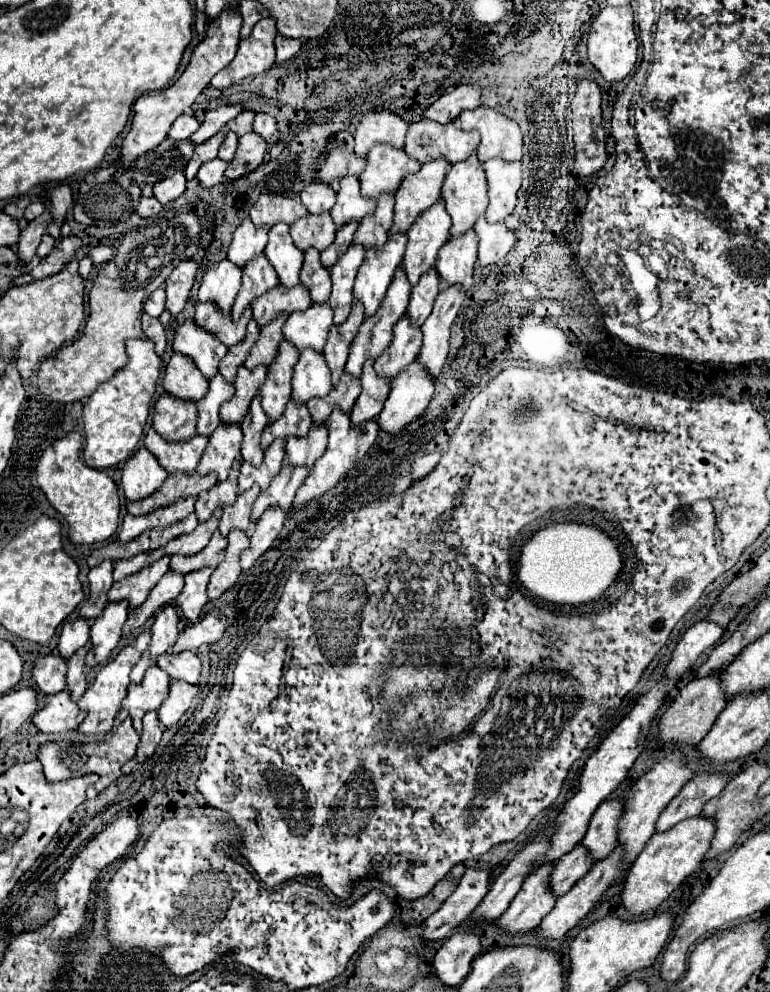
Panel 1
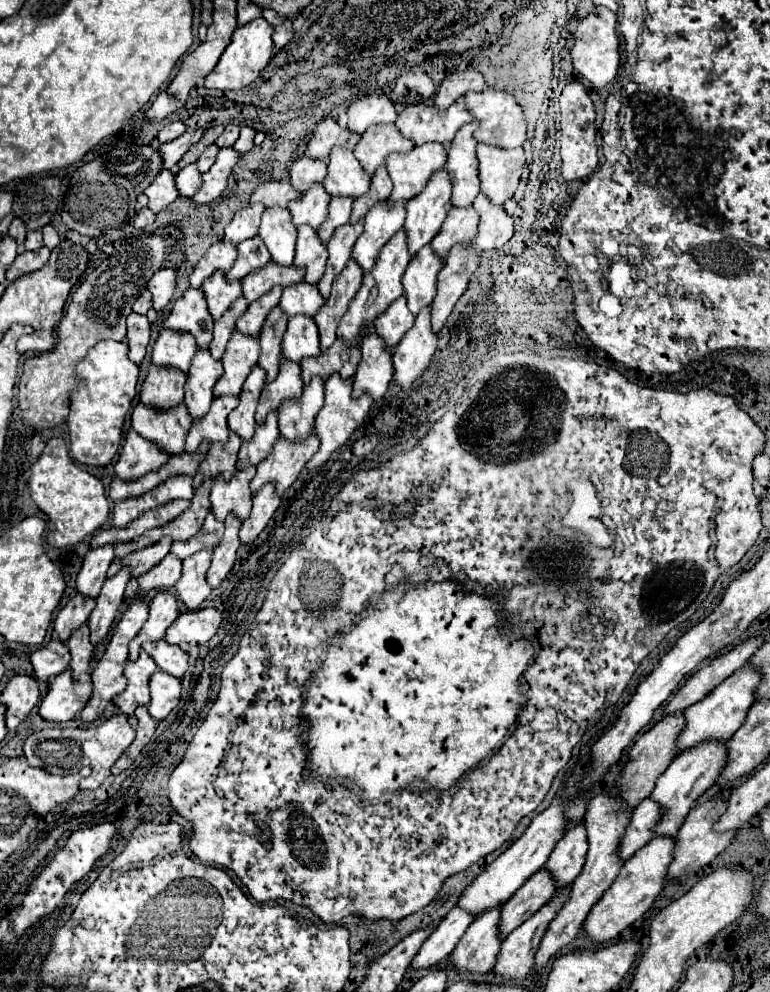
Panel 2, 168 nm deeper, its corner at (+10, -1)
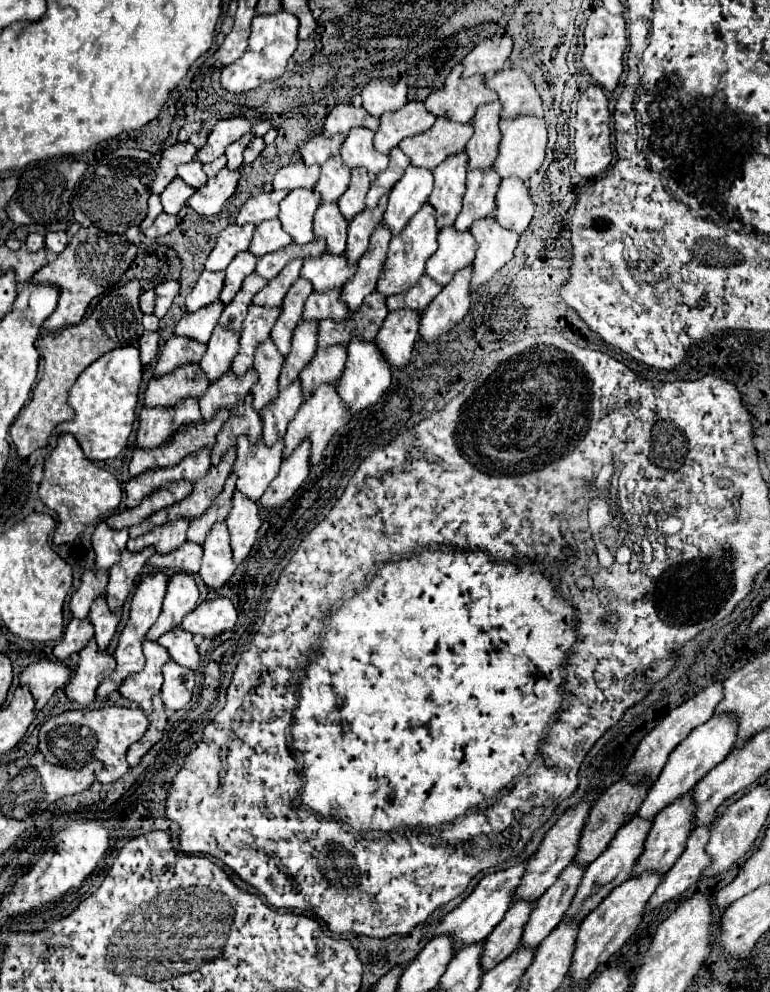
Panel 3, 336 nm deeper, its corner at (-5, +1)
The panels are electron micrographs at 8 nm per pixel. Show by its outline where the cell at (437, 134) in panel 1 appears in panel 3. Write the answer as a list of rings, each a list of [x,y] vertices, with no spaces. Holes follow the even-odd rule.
[[[457,65],[445,79],[445,85],[427,95],[425,107],[435,117],[455,119],[457,123],[471,123],[477,107],[495,101],[497,95],[487,89],[481,75],[461,79],[461,71],[463,65]]]

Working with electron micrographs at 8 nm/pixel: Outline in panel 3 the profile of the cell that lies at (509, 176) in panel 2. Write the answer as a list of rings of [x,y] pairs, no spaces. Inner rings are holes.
[[[517,117],[517,119],[501,119],[501,143],[499,155],[495,161],[495,171],[501,177],[515,175],[521,181],[527,181],[533,173],[539,171],[545,159],[545,145],[547,145],[547,127],[545,121],[539,117]]]

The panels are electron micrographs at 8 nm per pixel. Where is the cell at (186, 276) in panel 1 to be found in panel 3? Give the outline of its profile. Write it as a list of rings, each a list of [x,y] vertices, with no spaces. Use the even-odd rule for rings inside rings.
[[[165,281],[161,285],[155,287],[155,293],[157,293],[157,301],[155,301],[155,315],[159,319],[165,317],[165,313],[169,311],[175,295],[179,293],[179,281]]]

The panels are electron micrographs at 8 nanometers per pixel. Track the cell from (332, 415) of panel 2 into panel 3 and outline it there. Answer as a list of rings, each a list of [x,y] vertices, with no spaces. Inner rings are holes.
[[[351,339],[351,343],[347,347],[347,365],[345,365],[345,371],[337,385],[337,391],[347,407],[347,413],[351,417],[355,417],[355,415],[359,415],[359,411],[375,405],[387,393],[389,385],[391,385],[391,371],[387,367],[385,359],[379,355],[375,341],[367,343],[367,341]]]

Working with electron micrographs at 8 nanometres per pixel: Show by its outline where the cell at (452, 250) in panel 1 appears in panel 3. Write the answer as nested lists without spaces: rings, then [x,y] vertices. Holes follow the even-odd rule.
[[[489,169],[487,173],[481,171],[467,173],[467,191],[463,195],[463,209],[453,225],[457,231],[469,231],[471,223],[493,215],[495,191],[499,181],[501,179],[493,169]]]

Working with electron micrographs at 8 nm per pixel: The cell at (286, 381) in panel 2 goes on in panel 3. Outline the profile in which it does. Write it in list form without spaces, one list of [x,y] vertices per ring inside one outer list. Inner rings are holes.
[[[301,321],[293,335],[293,347],[287,355],[281,375],[279,375],[279,389],[289,387],[293,381],[299,379],[299,373],[307,363],[311,363],[313,355],[317,351],[317,323]]]

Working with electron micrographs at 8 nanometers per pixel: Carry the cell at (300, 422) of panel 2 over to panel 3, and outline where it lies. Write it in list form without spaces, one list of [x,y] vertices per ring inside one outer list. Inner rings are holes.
[[[341,345],[329,347],[327,351],[317,349],[313,361],[299,375],[303,395],[309,397],[321,385],[337,385],[345,369],[345,359],[347,359],[347,349]]]

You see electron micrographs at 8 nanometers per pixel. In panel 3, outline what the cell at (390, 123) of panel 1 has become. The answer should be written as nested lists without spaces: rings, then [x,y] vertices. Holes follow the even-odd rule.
[[[371,81],[361,91],[363,107],[371,117],[381,117],[387,111],[397,111],[407,103],[407,85],[403,81]]]

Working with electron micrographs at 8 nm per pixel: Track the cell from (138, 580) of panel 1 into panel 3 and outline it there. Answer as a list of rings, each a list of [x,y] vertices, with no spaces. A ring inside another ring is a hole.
[[[185,519],[177,521],[177,523],[165,523],[163,527],[153,529],[151,533],[137,537],[137,539],[129,539],[127,541],[127,549],[131,553],[139,553],[143,551],[143,547],[155,547],[155,551],[159,555],[163,553],[171,553],[175,549],[179,549],[179,545],[183,545],[187,541],[187,527],[189,523]]]

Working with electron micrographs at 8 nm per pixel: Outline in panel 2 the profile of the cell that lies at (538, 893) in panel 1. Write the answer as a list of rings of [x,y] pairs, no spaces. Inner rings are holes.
[[[500,907],[490,909],[486,915],[480,915],[460,937],[458,945],[450,953],[450,965],[458,973],[484,975],[494,963],[502,941],[498,939],[498,921]]]

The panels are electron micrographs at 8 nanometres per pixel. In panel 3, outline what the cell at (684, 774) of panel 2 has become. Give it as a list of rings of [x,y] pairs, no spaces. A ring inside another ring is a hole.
[[[687,791],[687,795],[681,795],[679,799],[675,799],[675,803],[671,803],[671,807],[665,807],[663,811],[659,811],[659,815],[655,815],[653,829],[649,831],[645,841],[645,851],[639,857],[633,875],[639,875],[647,869],[659,873],[671,869],[673,863],[679,859],[679,855],[685,851],[685,841],[689,837],[689,831],[693,831],[693,827],[695,827],[695,803],[693,803],[693,791]]]

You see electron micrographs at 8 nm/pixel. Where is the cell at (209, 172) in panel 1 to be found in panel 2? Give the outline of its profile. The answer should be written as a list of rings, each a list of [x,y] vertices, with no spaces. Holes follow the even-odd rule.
[[[188,165],[188,167],[182,167],[178,171],[178,183],[176,183],[176,189],[180,191],[182,197],[192,197],[192,193],[196,193],[196,189],[200,189],[200,181],[202,181],[202,175],[198,173],[196,165]]]

